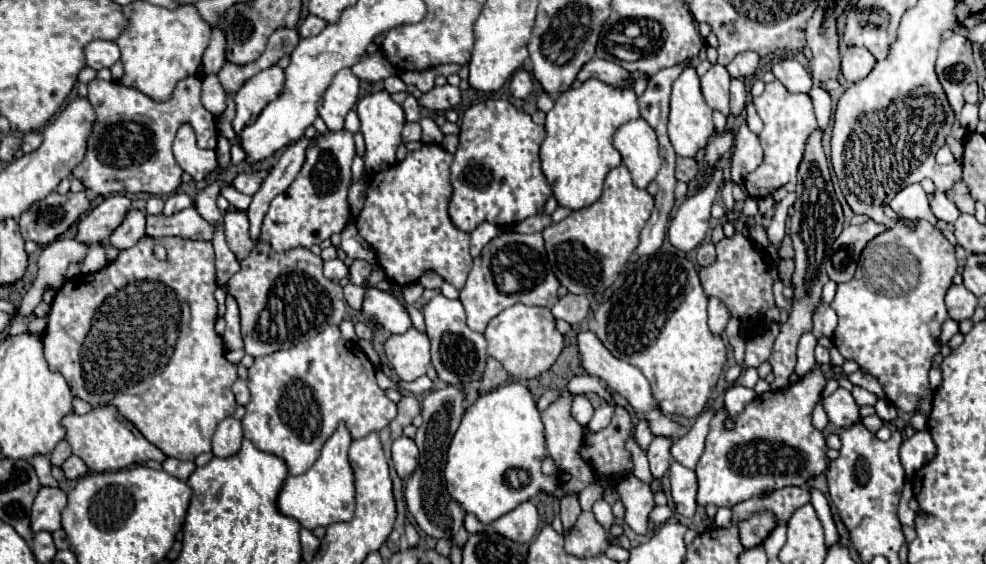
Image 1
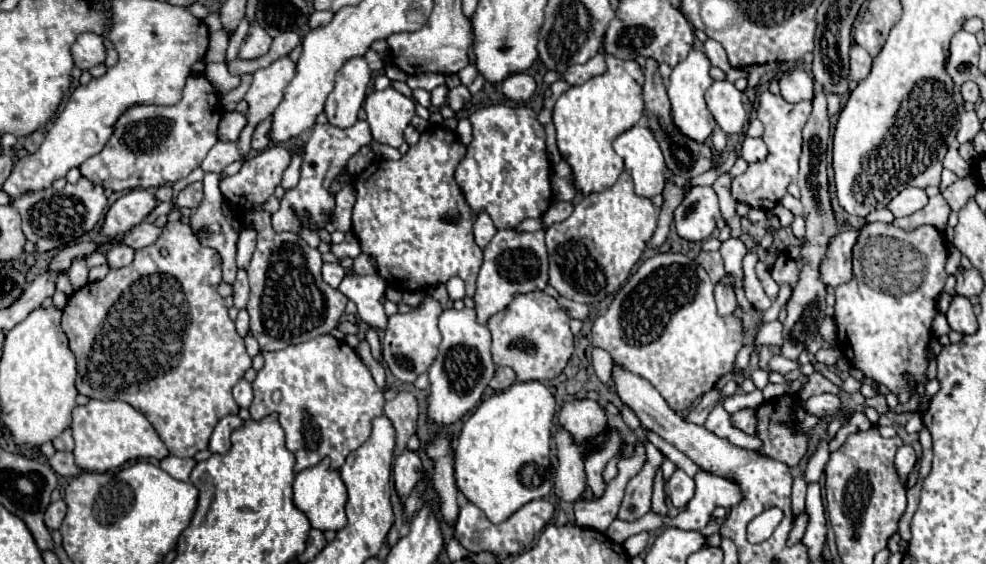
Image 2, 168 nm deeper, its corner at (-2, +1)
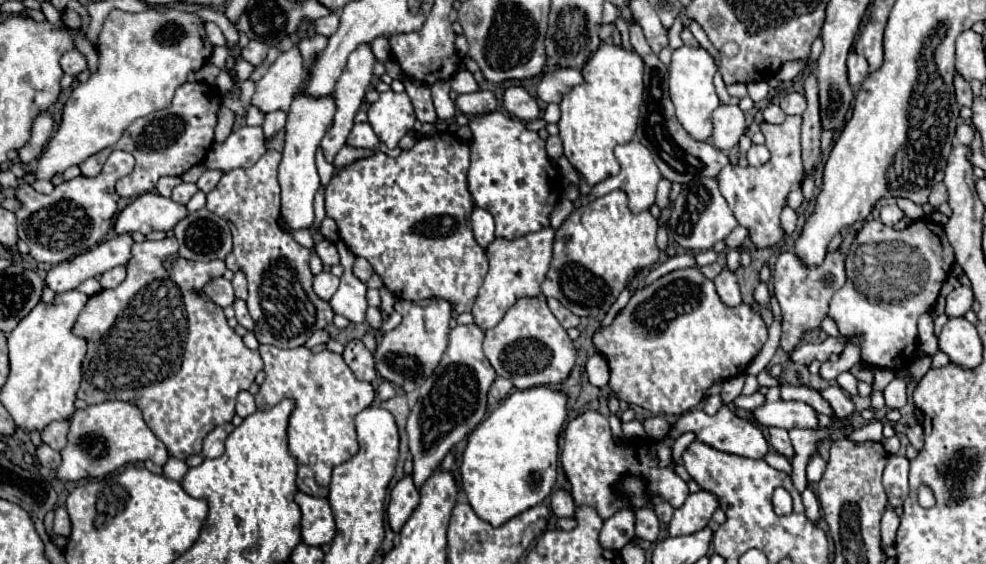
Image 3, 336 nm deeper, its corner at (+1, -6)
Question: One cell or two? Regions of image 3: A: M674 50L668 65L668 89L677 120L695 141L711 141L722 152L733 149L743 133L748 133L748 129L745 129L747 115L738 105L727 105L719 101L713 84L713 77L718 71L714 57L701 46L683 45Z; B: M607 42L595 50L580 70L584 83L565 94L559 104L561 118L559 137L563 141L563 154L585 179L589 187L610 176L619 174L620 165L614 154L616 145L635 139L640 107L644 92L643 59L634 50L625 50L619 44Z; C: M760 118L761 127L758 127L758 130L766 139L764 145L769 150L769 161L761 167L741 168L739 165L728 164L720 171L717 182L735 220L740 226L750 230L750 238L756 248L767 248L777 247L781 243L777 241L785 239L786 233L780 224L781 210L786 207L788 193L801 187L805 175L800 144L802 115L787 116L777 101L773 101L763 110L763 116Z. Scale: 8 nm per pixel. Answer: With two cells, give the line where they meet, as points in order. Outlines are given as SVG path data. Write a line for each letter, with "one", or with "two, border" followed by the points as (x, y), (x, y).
A: two, border (720, 102), (709, 115), (712, 125), (710, 140)
B: one
C: two, border (787, 116), (777, 124), (761, 119)

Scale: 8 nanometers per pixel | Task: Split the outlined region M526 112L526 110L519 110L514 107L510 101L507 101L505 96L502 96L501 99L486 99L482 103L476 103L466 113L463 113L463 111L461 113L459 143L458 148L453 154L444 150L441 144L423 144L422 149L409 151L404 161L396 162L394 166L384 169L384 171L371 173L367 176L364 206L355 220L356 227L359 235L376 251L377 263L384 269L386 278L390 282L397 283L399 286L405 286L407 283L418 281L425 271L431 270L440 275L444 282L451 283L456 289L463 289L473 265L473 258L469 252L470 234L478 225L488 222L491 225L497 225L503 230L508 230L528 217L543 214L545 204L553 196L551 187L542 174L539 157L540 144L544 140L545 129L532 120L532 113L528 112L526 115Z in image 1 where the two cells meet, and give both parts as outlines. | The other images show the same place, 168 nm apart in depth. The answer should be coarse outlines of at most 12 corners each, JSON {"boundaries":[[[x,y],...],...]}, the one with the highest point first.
{"boundaries":[[[505,96],[462,111],[448,215],[543,214],[545,129]],[[423,144],[367,176],[359,235],[390,282],[463,289],[453,154]]]}

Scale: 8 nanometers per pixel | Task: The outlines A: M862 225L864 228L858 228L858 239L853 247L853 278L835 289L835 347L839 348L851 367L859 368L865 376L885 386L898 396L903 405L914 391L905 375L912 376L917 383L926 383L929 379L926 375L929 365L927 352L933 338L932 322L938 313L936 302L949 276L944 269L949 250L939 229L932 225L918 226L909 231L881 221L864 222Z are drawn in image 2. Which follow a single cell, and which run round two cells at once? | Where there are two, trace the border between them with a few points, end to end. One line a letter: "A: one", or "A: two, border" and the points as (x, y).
A: one

